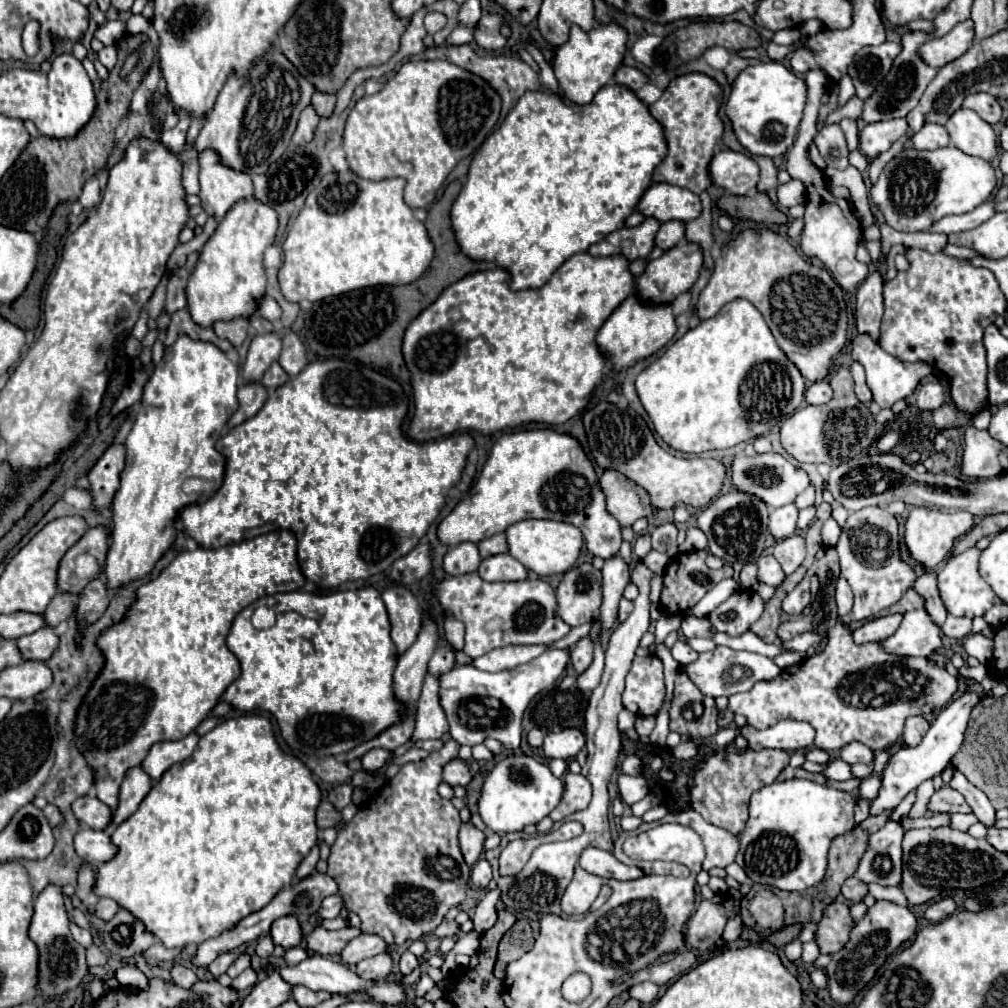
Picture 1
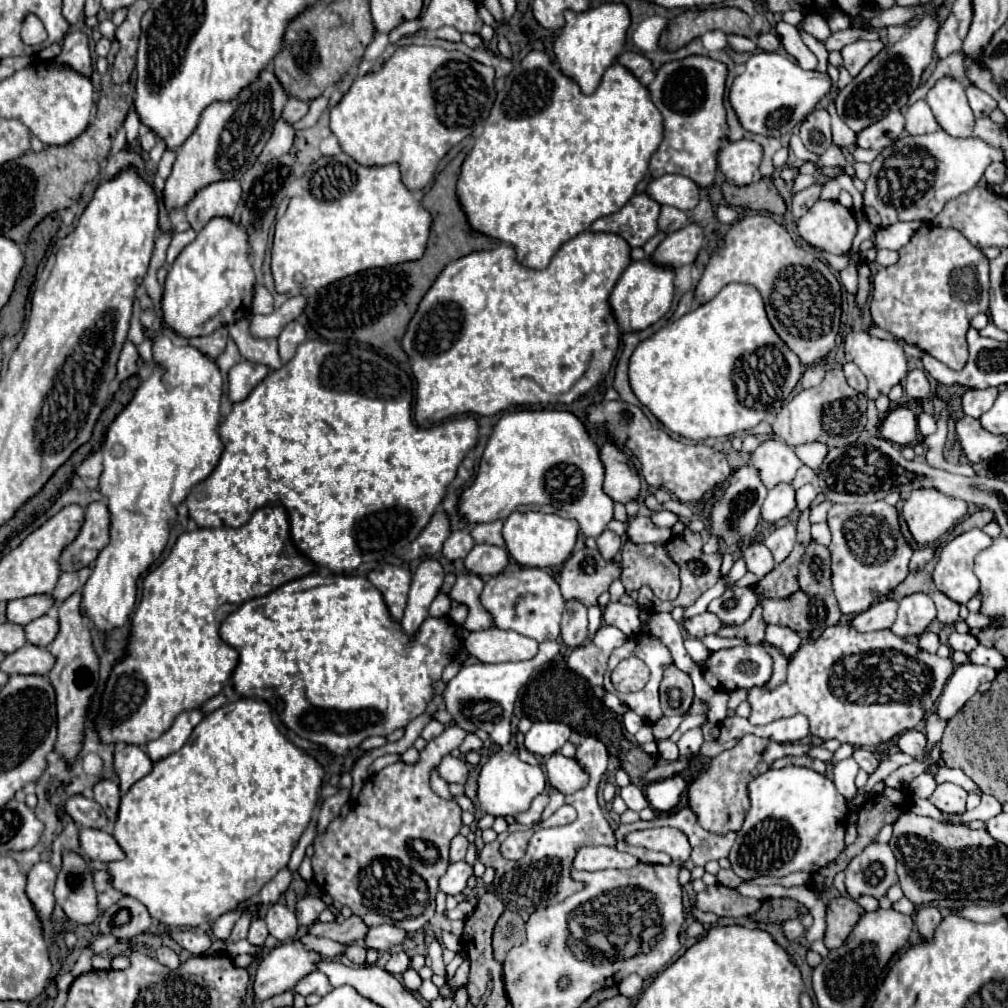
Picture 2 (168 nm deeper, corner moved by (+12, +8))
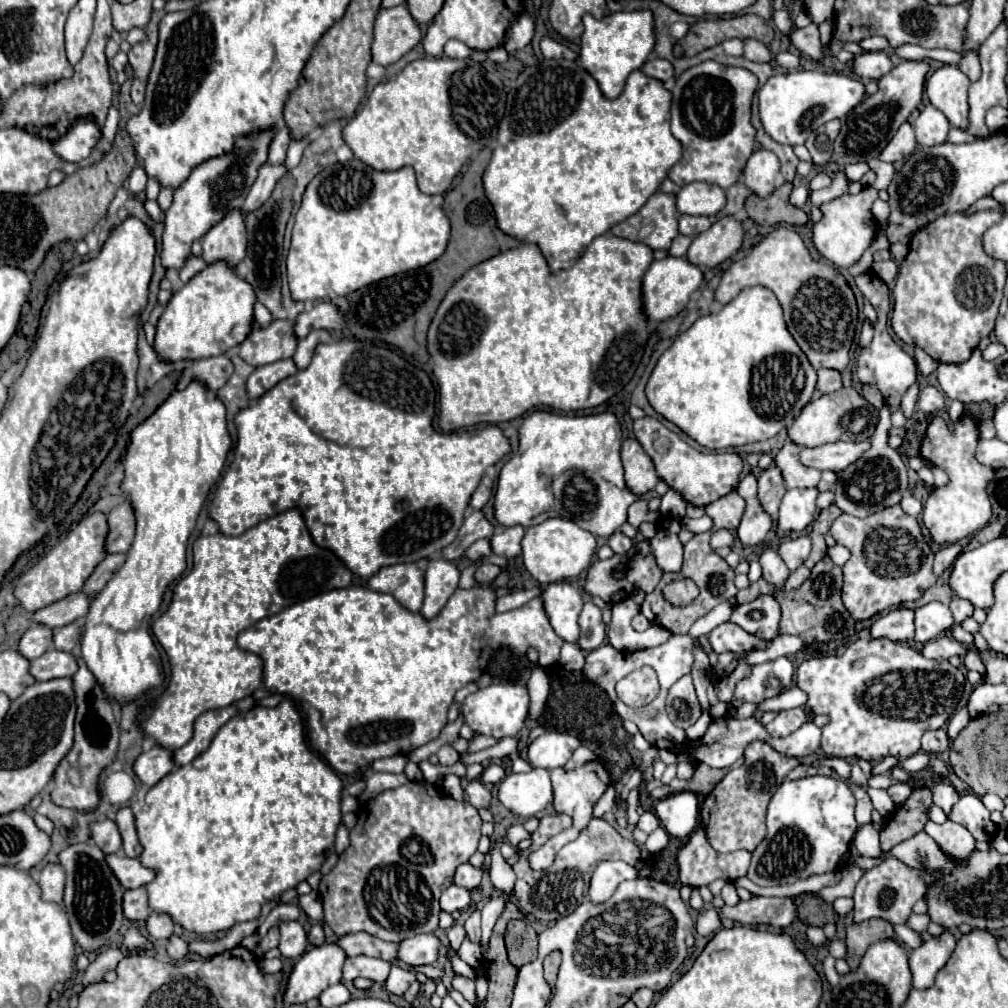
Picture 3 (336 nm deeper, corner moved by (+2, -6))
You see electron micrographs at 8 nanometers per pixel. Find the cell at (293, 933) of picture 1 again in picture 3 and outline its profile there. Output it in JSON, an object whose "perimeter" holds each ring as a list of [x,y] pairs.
{"perimeter":[[[298,920],[280,924],[280,952],[284,958],[300,958],[306,950],[306,930]]]}

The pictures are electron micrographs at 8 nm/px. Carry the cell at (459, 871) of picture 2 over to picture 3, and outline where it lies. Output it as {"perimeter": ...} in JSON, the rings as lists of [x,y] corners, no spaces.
{"perimeter":[[[456,884],[448,886],[444,892],[442,892],[442,898],[440,898],[440,906],[444,912],[454,912],[454,910],[466,910],[470,906],[470,890],[468,888],[460,888]]]}

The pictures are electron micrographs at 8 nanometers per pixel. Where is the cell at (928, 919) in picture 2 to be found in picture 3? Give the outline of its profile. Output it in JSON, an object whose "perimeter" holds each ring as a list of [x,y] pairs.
{"perimeter":[[[944,930],[940,936],[926,940],[920,948],[910,950],[910,970],[912,970],[912,988],[924,990],[934,984],[936,972],[946,964],[952,950],[956,948],[954,936]]]}

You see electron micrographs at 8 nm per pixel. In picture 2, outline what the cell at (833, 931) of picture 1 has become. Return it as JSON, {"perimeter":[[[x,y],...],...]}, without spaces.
{"perimeter":[[[834,898],[830,902],[826,912],[828,930],[824,936],[828,950],[840,948],[846,942],[848,934],[854,930],[862,914],[864,914],[864,908],[858,906],[852,898]]]}

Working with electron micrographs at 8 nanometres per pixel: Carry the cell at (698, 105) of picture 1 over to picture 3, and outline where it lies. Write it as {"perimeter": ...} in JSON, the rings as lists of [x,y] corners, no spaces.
{"perimeter":[[[702,62],[682,72],[672,88],[672,134],[682,144],[682,160],[674,164],[668,178],[678,186],[708,182],[720,188],[732,186],[740,176],[748,156],[754,152],[754,128],[750,124],[750,102],[758,88],[758,78],[744,68],[730,68],[718,62]]]}

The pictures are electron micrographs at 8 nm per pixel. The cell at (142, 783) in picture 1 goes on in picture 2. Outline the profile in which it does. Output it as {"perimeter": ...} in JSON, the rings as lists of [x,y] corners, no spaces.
{"perimeter":[[[122,744],[114,752],[114,768],[116,768],[116,774],[120,778],[122,792],[128,792],[128,788],[134,782],[138,782],[146,774],[150,774],[152,766],[154,764],[142,746]]]}

